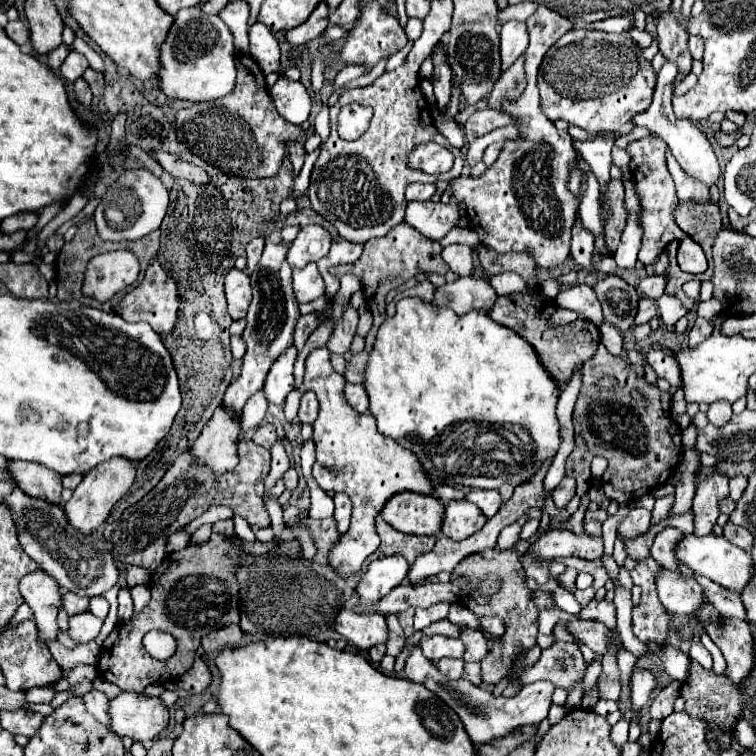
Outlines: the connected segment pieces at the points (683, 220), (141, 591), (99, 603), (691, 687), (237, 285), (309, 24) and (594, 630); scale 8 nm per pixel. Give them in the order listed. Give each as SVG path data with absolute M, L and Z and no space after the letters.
M678 203L676 223L686 235L690 235L694 241L698 241L698 245L702 245L706 257L710 259L712 243L722 229L720 209L714 203L710 203L708 207L686 207Z
M136 585L130 589L132 599L134 599L134 613L138 615L138 611L142 611L146 607L146 603L150 601L150 589L146 585Z
M92 597L90 599L90 613L92 615L96 615L100 619L106 619L108 609L110 609L110 605L108 605L108 601L104 597Z
M692 661L690 675L682 683L680 695L686 699L686 709L684 711L690 717L700 717L700 719L714 721L724 731L730 731L732 729L734 721L742 713L742 707L746 705L746 695L740 693L726 675L716 675L712 671L706 671L698 661Z
M232 269L226 275L226 299L228 299L228 313L234 321L242 319L248 311L252 291L250 291L250 277L244 271Z
M322 1L322 3L314 9L314 13L308 17L308 21L304 21L302 25L286 31L284 37L286 37L286 41L288 41L290 45L294 45L294 47L306 45L308 41L320 37L322 31L326 29L326 25L328 25L328 7L326 7L326 3Z
M570 621L568 629L572 635L576 635L584 645L588 645L596 653L604 653L608 643L616 643L612 633L602 623L590 623L590 621Z

